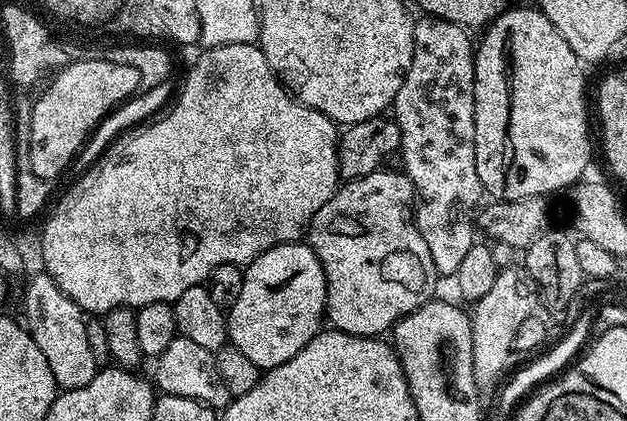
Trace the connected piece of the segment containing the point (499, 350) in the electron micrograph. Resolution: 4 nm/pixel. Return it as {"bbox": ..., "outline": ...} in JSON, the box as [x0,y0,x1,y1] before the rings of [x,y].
{"bbox":[472,266,548,388],"outline":[[[525,266],[501,268],[492,289],[472,307],[472,357],[479,388],[492,386],[509,369],[514,355],[522,355],[545,341],[546,315],[548,308]]]}

